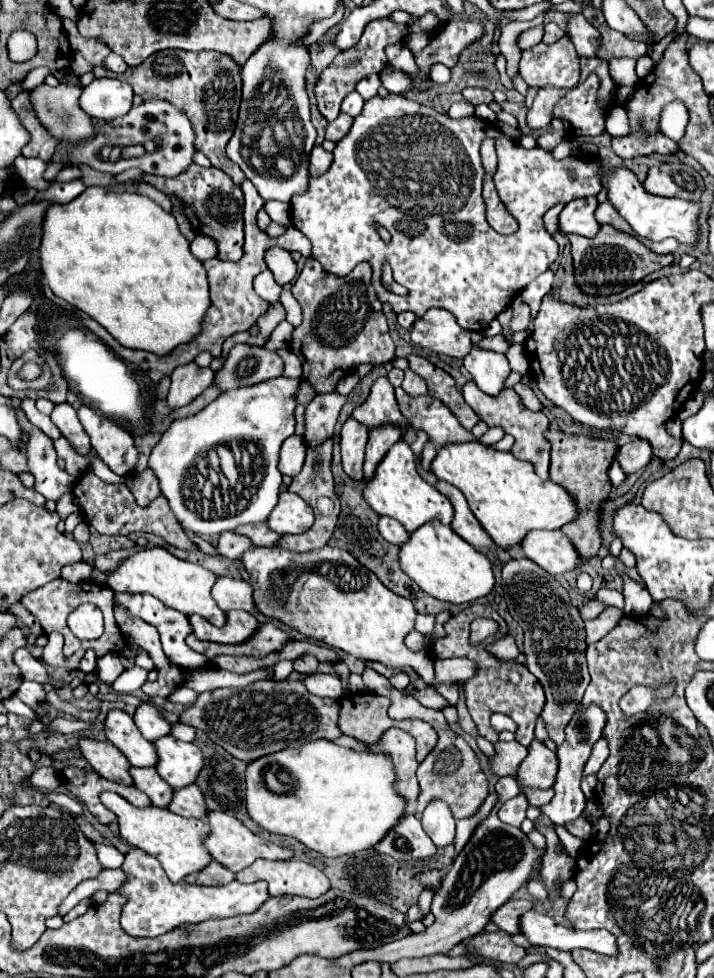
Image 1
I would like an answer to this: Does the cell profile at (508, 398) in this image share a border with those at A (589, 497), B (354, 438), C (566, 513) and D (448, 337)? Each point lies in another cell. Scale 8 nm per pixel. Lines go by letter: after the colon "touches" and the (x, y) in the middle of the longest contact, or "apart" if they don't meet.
A: touches (550, 451)
B: apart
C: touches (531, 464)
D: apart

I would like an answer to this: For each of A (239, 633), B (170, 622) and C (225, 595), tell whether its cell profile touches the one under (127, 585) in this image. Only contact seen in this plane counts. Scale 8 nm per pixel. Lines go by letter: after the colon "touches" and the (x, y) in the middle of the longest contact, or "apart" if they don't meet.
A: touches (209, 621)
B: touches (155, 598)
C: touches (214, 598)

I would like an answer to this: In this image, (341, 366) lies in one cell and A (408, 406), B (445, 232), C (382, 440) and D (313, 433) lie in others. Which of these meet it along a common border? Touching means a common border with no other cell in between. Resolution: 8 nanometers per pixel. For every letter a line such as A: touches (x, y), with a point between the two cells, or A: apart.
A: apart
B: touches (326, 270)
C: apart
D: touches (326, 392)

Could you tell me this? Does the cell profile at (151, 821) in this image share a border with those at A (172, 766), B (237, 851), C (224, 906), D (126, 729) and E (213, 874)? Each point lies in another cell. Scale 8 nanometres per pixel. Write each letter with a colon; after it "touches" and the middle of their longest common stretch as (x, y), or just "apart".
A: apart
B: touches (206, 838)
C: touches (159, 864)
D: apart
E: touches (199, 871)

